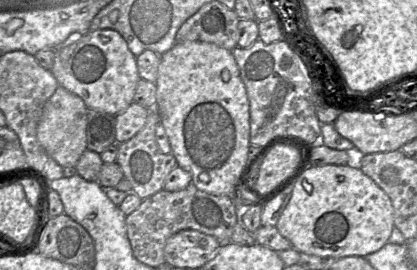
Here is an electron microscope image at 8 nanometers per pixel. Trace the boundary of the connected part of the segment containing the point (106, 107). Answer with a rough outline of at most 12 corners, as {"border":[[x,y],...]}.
{"border":[[113,29],[72,33],[51,72],[88,109],[134,102],[136,56]]}

